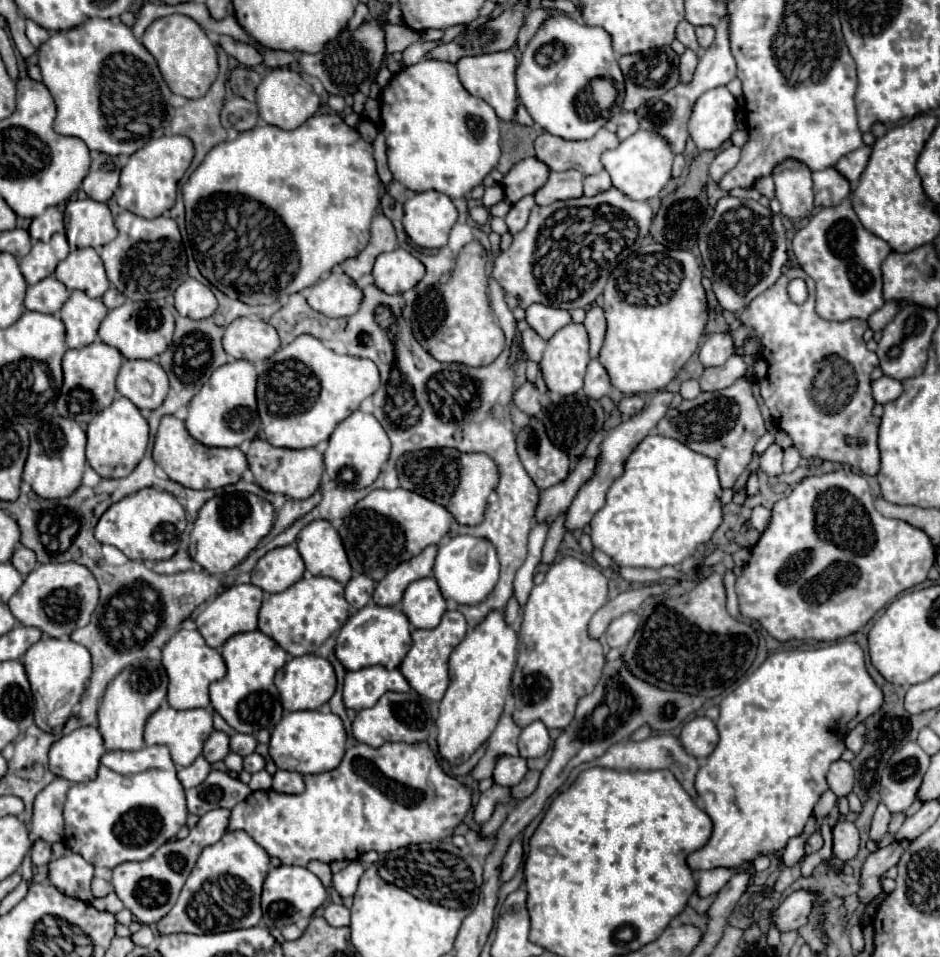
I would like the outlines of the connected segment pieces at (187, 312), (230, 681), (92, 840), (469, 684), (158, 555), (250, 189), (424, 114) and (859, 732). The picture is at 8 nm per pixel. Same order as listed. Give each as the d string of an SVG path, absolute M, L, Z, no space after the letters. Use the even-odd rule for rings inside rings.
M192 277L180 283L176 291L176 309L180 315L190 319L206 319L216 311L216 307L218 301L210 287Z
M262 631L238 633L230 637L222 647L228 673L224 679L210 685L212 707L224 717L224 721L238 733L256 735L260 729L272 729L284 715L280 693L274 687L276 671L286 663L286 651Z
M152 745L138 751L108 751L100 761L98 777L88 783L74 783L68 791L64 805L64 843L94 867L114 869L126 861L144 861L160 845L174 839L186 823L184 811L188 817L184 787L176 777L176 767L166 745Z
M490 611L478 627L474 627L464 641L450 655L450 685L440 701L438 753L452 765L466 761L494 731L504 699L510 691L510 679L516 667L518 633L504 621L502 611Z
M150 487L114 503L100 517L94 535L100 543L118 547L128 559L164 561L178 551L180 535L184 533L184 529L186 529L186 509L180 505L180 501L168 491Z
M314 115L306 123L302 123L298 129L284 131L274 125L264 125L264 127L254 127L250 131L244 131L238 135L234 141L224 141L208 151L204 161L196 167L196 171L188 177L188 181L182 187L184 195L184 205L186 205L186 233L194 249L194 259L198 263L200 273L214 285L218 287L224 295L232 299L240 299L248 305L262 305L276 301L280 293L298 293L304 287L314 285L326 271L330 271L334 265L342 263L348 257L358 255L366 243L370 241L370 221L372 221L372 211L376 211L380 203L380 179L376 173L376 163L372 157L372 145L360 137L356 129L350 129L340 115ZM218 219L226 225L226 229L218 235L210 231L210 221Z
M422 59L396 73L380 95L380 111L384 123L384 137L388 145L388 165L394 181L400 181L410 191L440 191L450 199L466 197L484 177L496 167L500 159L500 121L494 109L474 95L470 95L460 79L456 65L446 61Z
M860 723L856 729L852 729L846 737L846 747L852 749L854 753L858 753L862 747L864 747L864 741L866 741L866 725Z

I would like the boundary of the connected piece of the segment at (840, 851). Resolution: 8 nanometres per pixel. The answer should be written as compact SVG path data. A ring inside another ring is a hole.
M838 821L832 829L832 835L834 835L834 857L840 859L840 861L850 861L854 859L854 855L858 853L858 843L860 843L860 837L858 837L858 829L852 821Z

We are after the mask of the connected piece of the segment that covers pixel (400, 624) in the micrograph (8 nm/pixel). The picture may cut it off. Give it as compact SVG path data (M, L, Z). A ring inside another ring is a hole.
M368 605L352 615L338 633L336 657L348 671L360 671L364 667L382 665L386 669L396 669L412 645L410 621L400 607L380 607Z

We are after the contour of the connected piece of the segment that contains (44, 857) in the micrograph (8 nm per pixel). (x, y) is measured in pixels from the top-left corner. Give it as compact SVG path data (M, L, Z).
M38 839L38 841L34 843L34 847L32 847L32 863L34 863L36 867L46 867L46 865L50 863L50 859L52 859L50 843Z

